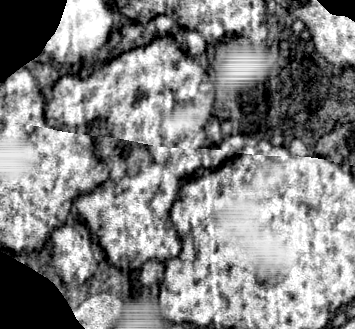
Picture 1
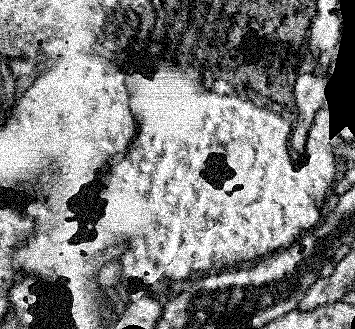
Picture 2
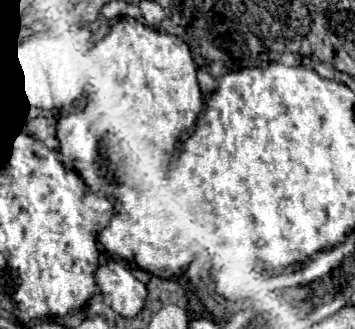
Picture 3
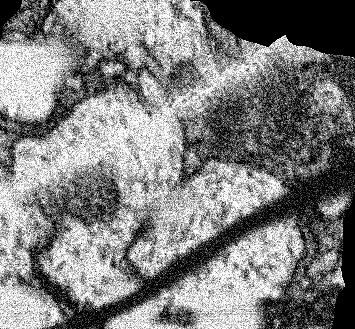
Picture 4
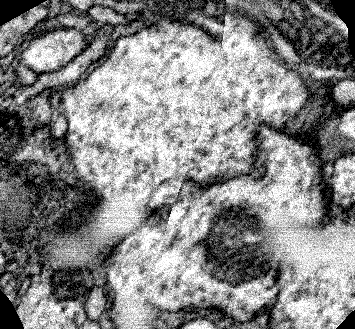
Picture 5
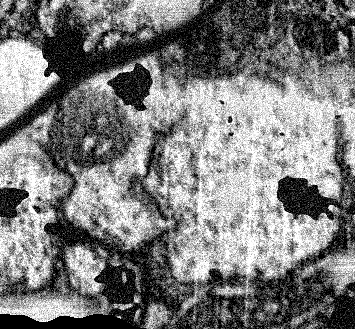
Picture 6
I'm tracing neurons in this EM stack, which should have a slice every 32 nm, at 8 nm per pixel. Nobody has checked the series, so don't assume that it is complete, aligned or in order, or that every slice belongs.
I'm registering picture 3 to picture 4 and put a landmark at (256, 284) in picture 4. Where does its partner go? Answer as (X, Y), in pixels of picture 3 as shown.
(339, 217)

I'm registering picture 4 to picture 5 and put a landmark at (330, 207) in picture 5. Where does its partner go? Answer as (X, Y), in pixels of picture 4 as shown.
(42, 285)

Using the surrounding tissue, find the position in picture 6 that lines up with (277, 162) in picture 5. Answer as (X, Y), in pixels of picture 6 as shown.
(136, 211)

